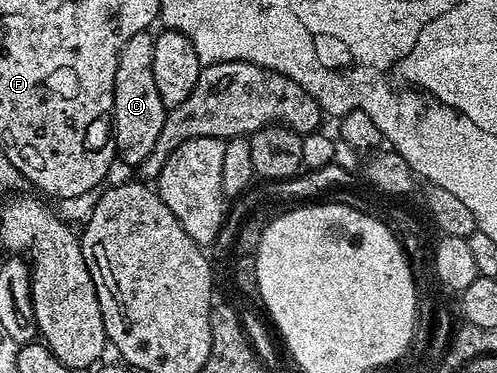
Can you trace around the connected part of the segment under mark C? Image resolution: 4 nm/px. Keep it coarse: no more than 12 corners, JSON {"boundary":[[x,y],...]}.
{"boundary":[[154,36],[122,46],[112,134],[121,161],[139,166],[162,134]]}

